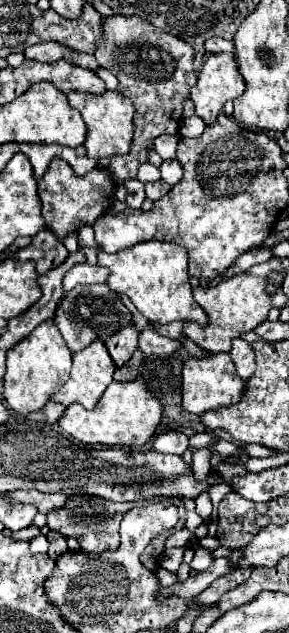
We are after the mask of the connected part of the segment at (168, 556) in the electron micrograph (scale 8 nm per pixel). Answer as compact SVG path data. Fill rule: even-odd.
M169 548L161 554L161 560L159 560L159 566L169 570L169 572L177 572L177 568L181 566L183 562L183 548Z

